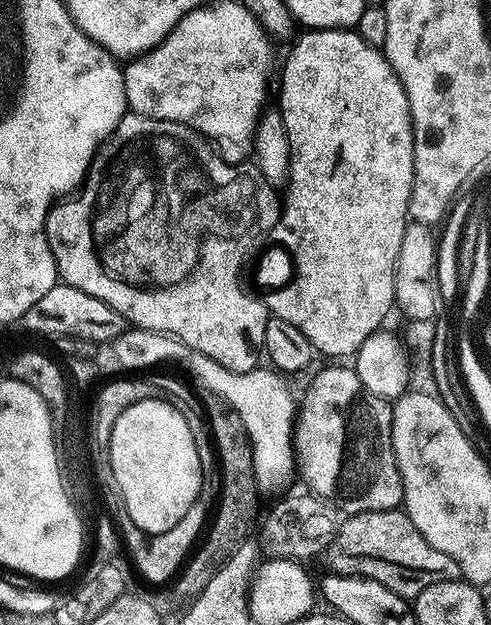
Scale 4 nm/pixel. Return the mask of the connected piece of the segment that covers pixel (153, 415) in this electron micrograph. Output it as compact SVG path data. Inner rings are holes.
M167 400L162 404L139 404L139 408L131 408L127 416L121 417L119 428L115 428L112 435L111 464L120 487L122 507L129 510L129 518L133 518L133 522L148 536L161 534L181 522L181 518L185 518L185 510L193 506L203 485L203 467L195 439L182 413Z

